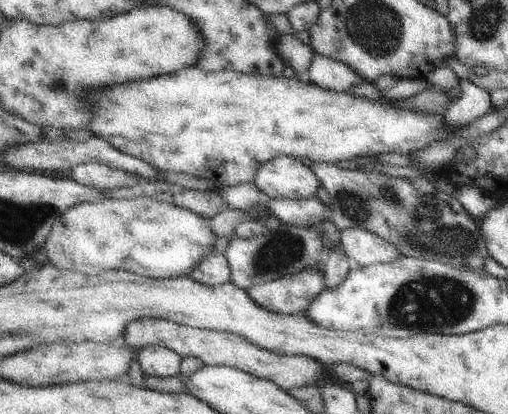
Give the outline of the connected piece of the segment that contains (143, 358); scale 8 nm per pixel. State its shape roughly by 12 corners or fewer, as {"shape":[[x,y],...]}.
{"shape":[[168,347],[140,350],[145,375],[168,378],[180,372],[183,358]]}

